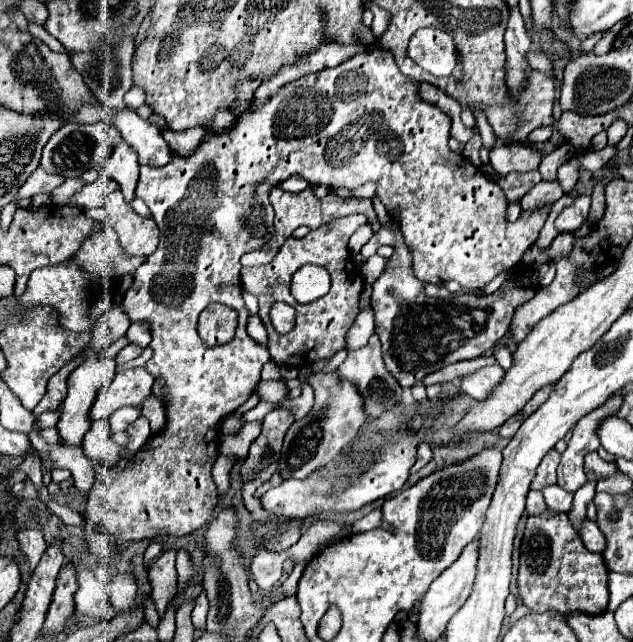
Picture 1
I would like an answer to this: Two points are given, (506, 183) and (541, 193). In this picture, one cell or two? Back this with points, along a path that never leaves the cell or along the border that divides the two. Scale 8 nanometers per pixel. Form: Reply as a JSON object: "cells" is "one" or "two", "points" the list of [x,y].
{"cells":"two","points":[[519,203],[520,200],[534,186],[536,186],[536,184],[539,184],[542,180]]}

